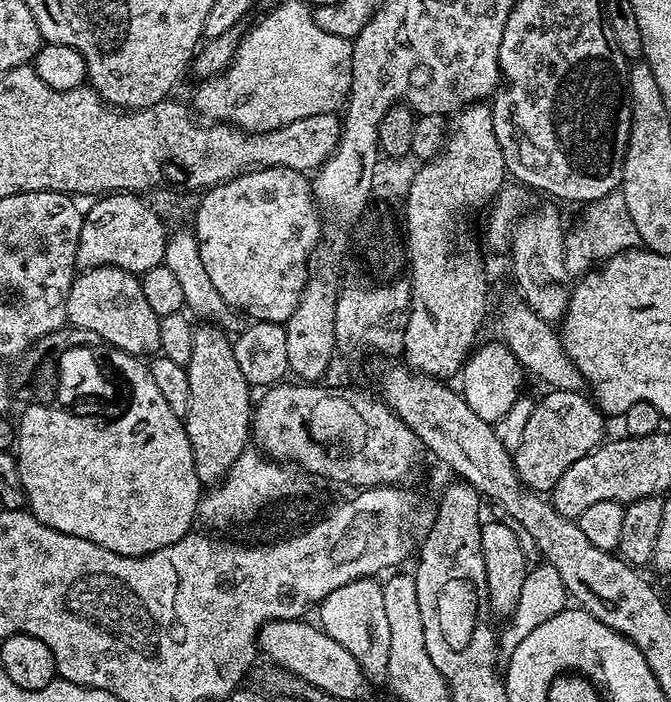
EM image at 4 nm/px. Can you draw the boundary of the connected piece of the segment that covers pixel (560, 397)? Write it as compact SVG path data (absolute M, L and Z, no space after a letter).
M553 388L545 391L545 396L537 402L532 408L532 413L524 420L524 429L520 432L520 441L512 452L512 461L516 467L518 478L524 484L525 489L530 492L539 492L541 494L551 493L552 488L578 462L578 458L586 458L595 448L605 443L604 436L604 416L605 413L597 408L591 399L584 397L583 391L571 392L570 390L558 390Z

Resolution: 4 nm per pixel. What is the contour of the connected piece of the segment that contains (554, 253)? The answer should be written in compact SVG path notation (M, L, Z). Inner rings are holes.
M540 208L537 212L531 212L520 217L520 223L512 233L512 272L520 287L519 295L527 301L534 314L538 314L538 318L547 324L555 325L563 321L570 303L570 273L564 253L566 225L552 208Z

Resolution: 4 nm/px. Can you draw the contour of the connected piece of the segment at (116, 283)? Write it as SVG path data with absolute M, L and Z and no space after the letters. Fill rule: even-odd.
M114 266L81 271L70 286L66 302L68 324L98 334L109 349L151 358L160 351L160 317L150 310L140 285L141 277ZM110 346L110 347L109 347Z

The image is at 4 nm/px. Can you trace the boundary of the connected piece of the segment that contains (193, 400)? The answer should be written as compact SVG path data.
M211 322L201 323L195 329L194 351L186 367L190 378L190 410L182 418L184 429L190 438L201 485L215 486L249 447L254 392L234 358L229 333Z

